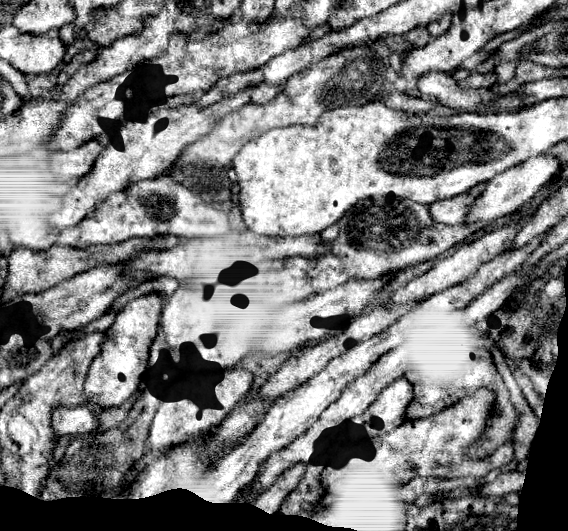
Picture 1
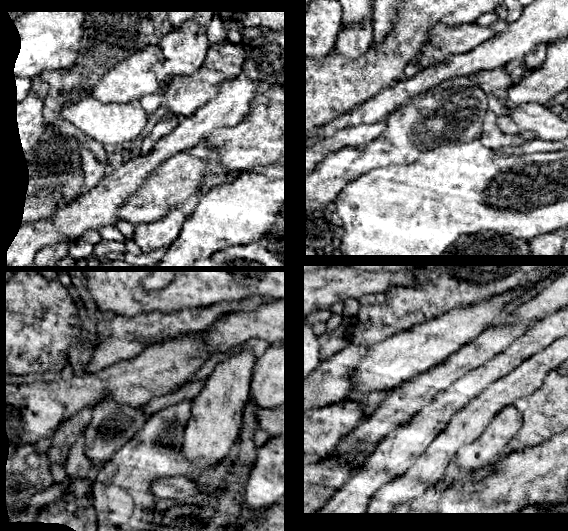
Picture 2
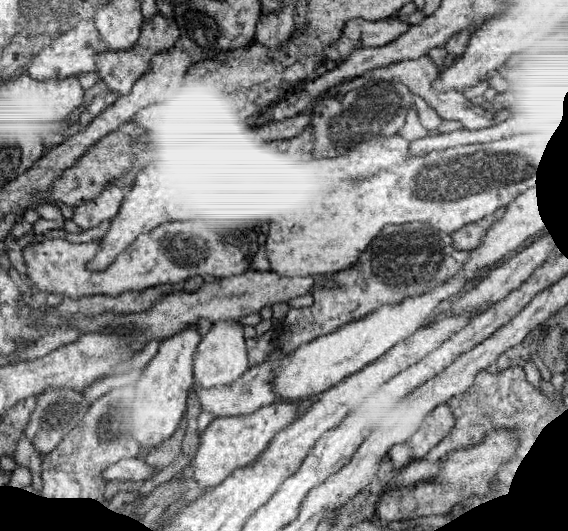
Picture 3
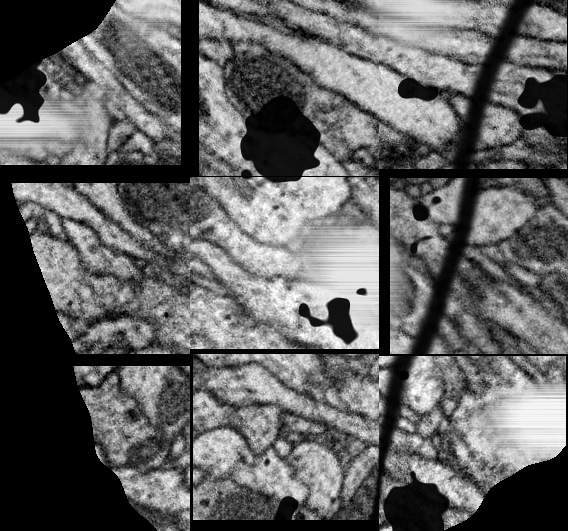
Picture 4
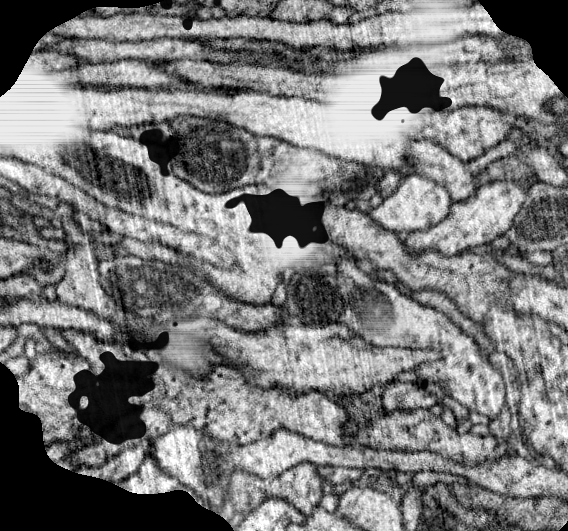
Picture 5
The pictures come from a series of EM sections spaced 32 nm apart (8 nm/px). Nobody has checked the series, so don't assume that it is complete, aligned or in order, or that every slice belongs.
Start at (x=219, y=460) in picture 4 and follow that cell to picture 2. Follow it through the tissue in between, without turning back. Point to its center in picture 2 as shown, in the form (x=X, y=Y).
(x=185, y=50)

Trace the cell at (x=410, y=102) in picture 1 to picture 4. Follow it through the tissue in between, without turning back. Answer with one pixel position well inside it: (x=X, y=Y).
(x=138, y=140)

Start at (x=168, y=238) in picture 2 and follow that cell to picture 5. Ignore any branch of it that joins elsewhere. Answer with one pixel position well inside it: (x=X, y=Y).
(x=404, y=395)

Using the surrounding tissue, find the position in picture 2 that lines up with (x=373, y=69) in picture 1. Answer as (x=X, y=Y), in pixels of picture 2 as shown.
(x=469, y=106)

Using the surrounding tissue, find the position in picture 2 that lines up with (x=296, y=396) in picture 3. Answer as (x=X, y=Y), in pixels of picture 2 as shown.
(x=365, y=394)

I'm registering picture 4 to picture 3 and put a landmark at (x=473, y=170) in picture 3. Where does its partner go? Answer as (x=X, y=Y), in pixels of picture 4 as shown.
(x=139, y=69)

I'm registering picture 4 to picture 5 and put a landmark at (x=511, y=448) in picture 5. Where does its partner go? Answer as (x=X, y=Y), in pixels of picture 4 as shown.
(x=433, y=452)

